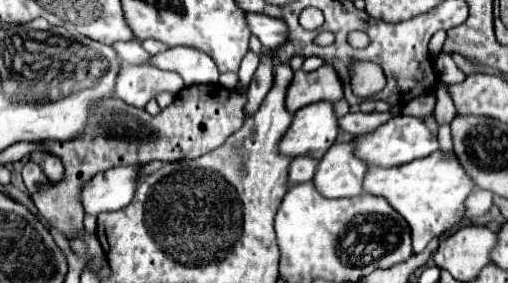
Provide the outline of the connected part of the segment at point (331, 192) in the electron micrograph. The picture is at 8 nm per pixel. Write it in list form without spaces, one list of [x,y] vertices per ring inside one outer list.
[[[333,144],[323,160],[319,162],[313,184],[317,192],[325,198],[345,198],[361,194],[363,174],[367,172],[367,164],[353,156],[353,144]]]

